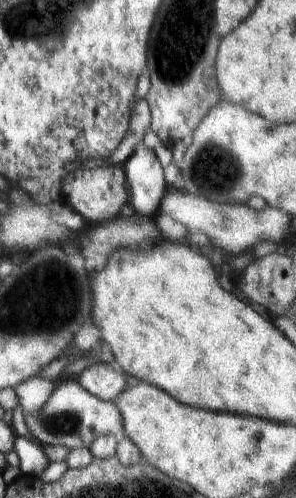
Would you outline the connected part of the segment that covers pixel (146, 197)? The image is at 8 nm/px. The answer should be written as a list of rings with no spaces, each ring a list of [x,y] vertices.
[[[138,144],[123,165],[126,174],[127,187],[131,191],[131,205],[141,214],[159,213],[161,200],[168,186],[163,176],[163,167],[159,163],[154,150]]]

